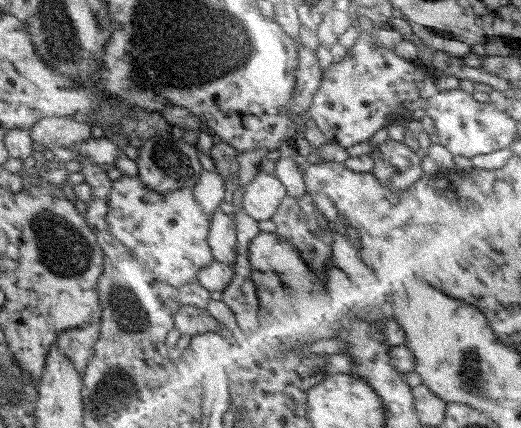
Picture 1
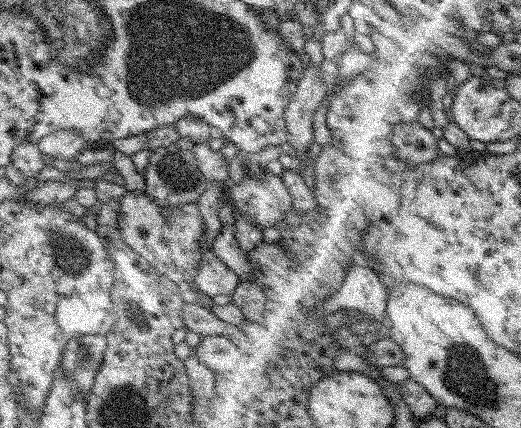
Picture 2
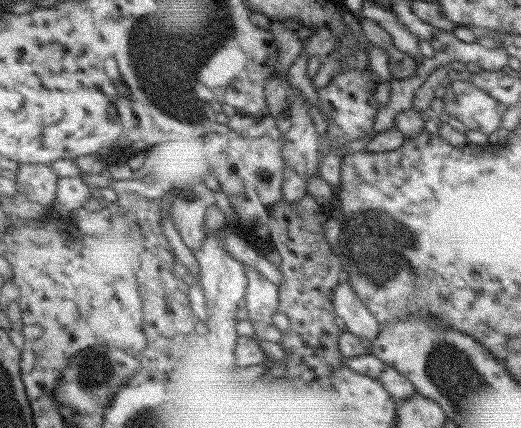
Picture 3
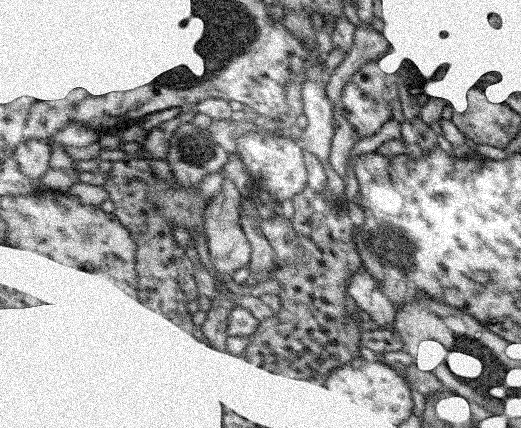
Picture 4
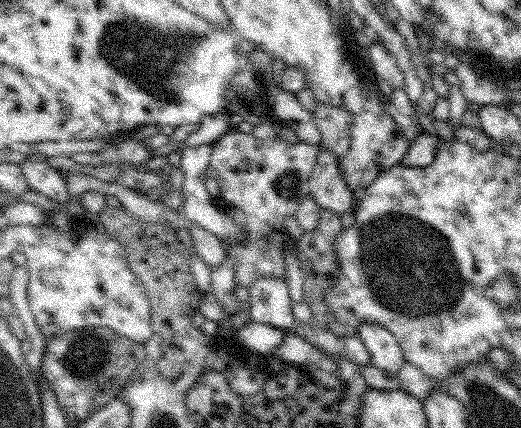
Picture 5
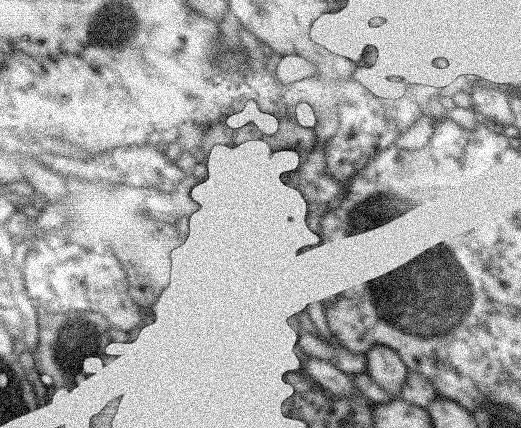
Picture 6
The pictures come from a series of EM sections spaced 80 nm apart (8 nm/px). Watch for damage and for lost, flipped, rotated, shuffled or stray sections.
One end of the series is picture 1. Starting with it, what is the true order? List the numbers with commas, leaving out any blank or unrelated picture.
1, 2, 4, 3, 5, 6

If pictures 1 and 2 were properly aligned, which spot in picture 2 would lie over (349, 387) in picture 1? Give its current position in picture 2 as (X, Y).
(343, 383)

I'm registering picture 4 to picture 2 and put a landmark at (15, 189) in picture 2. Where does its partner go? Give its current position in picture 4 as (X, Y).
(23, 176)

